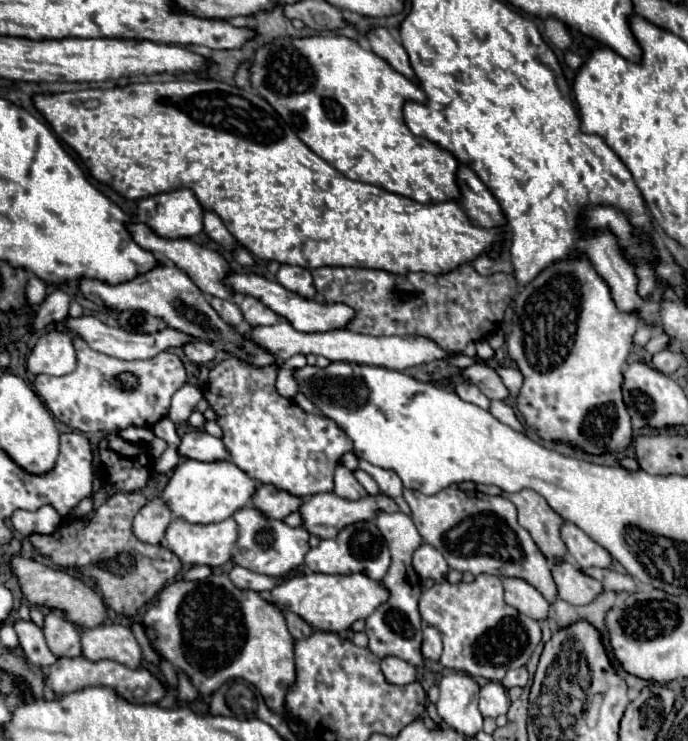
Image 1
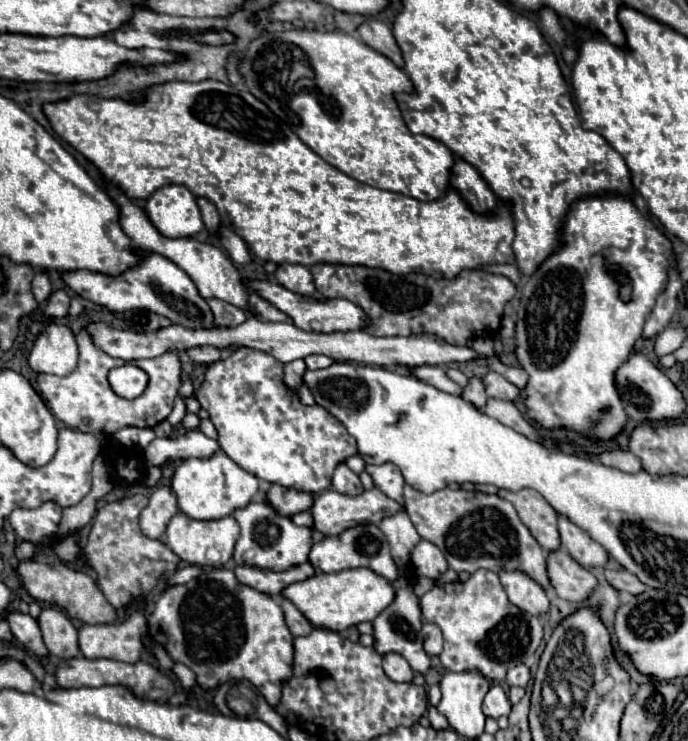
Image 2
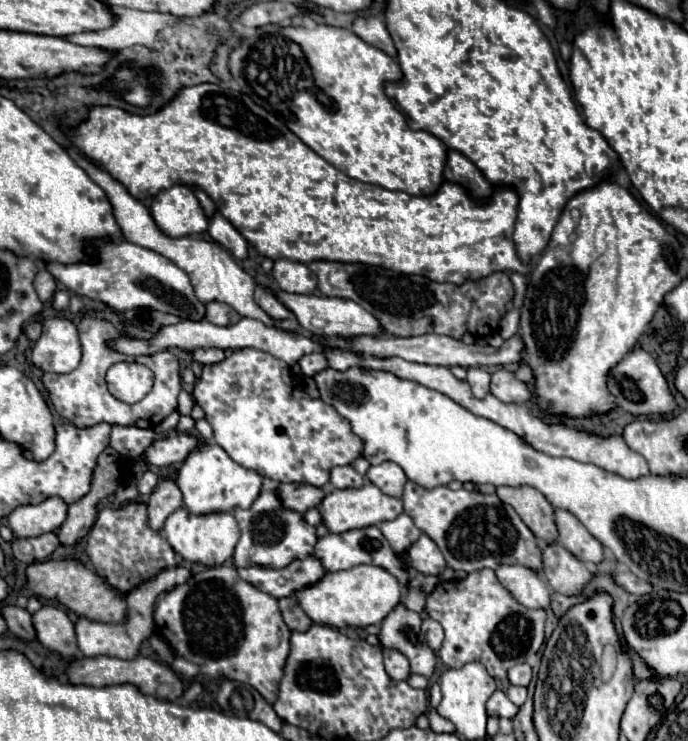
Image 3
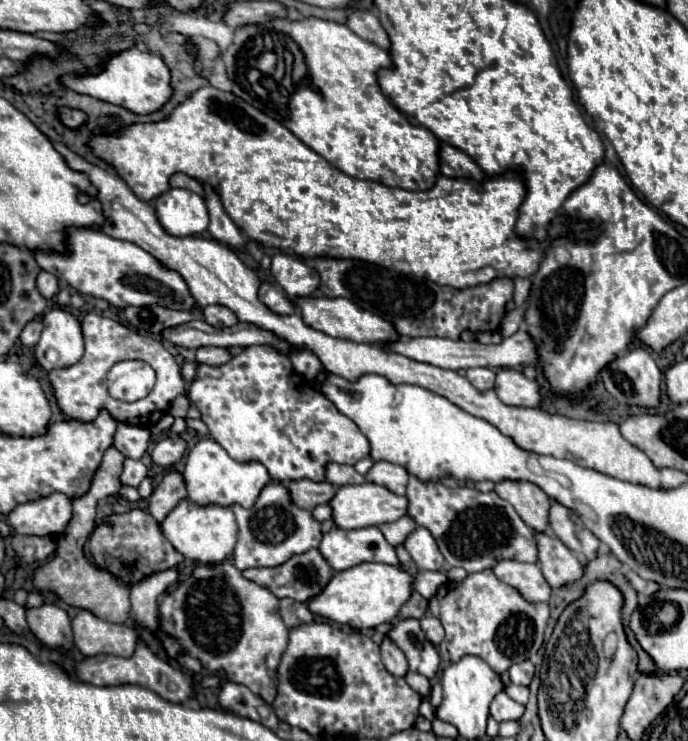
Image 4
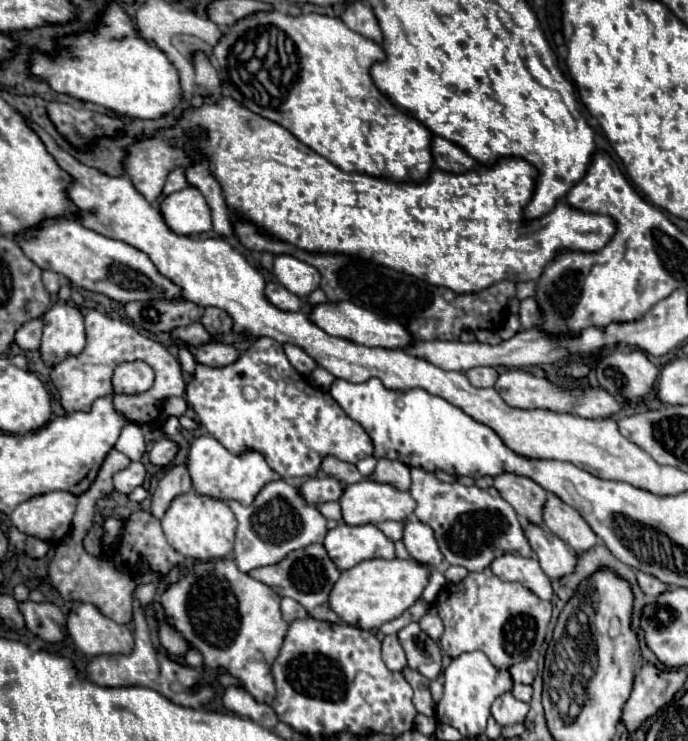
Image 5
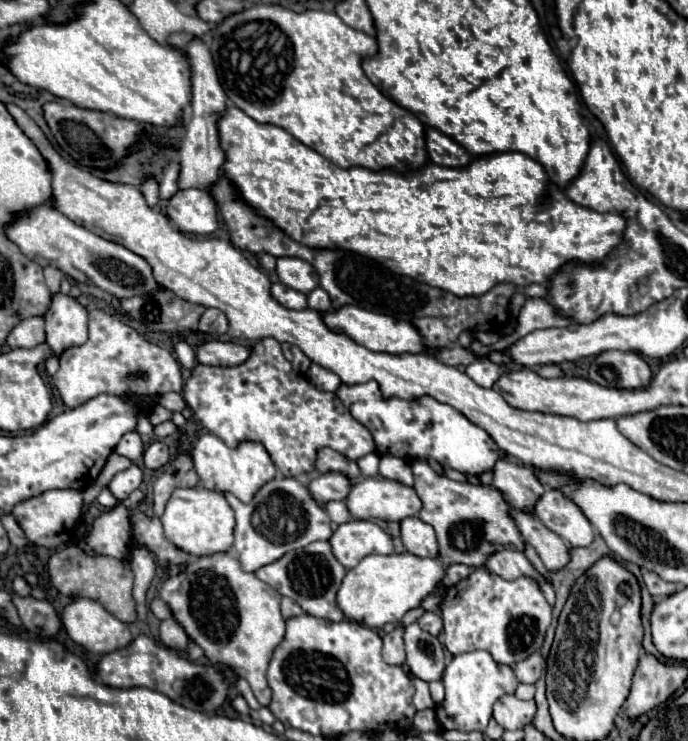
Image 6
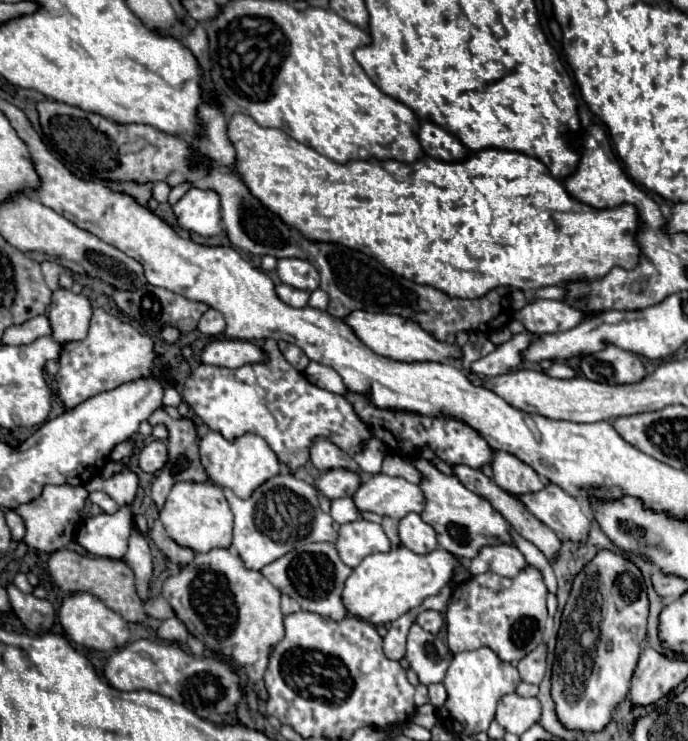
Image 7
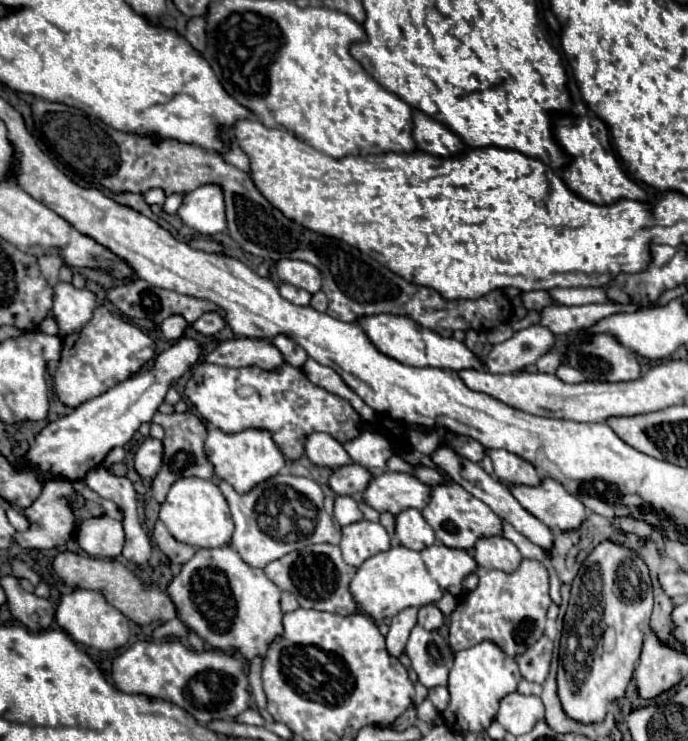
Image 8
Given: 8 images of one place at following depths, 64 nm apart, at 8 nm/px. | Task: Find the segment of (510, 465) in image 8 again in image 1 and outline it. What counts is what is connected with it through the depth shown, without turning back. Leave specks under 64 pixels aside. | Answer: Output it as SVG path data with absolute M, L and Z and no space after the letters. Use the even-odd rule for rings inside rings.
M522 490L516 494L502 492L502 496L518 508L518 522L530 532L540 552L550 562L560 562L566 552L566 546L560 538L560 526L564 520L558 518L548 502L534 490Z

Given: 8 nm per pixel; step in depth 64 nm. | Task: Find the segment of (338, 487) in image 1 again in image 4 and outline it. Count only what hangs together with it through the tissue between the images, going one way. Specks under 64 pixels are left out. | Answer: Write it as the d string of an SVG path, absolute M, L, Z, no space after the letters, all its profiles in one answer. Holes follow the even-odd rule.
M330 462L330 464L326 466L326 480L332 482L334 486L346 486L346 484L364 482L364 476L358 474L358 472L354 470L354 466Z

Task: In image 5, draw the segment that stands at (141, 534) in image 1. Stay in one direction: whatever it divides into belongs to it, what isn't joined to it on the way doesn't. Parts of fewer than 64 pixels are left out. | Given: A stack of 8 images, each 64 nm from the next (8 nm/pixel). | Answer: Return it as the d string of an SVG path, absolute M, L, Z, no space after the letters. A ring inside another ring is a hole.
M186 464L172 466L164 474L164 478L158 482L158 486L156 486L154 494L152 494L152 508L150 508L150 512L156 518L162 518L166 508L174 500L174 496L190 492L190 490L192 490L192 478L188 474L188 466Z

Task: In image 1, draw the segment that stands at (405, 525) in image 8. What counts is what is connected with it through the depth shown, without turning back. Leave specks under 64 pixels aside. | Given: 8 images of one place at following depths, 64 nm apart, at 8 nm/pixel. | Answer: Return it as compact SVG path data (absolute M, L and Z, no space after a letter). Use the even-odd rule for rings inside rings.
M430 544L418 546L418 550L414 552L414 558L412 558L412 564L420 578L432 578L436 582L442 582L448 572L448 564L446 564L444 556Z

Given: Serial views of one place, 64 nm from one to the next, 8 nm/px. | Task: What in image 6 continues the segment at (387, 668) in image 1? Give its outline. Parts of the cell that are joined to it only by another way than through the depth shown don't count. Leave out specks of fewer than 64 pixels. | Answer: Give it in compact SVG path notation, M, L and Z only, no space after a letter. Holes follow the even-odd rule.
M394 624L394 630L388 632L384 636L384 648L382 648L382 656L386 662L390 664L402 664L404 662L404 624Z

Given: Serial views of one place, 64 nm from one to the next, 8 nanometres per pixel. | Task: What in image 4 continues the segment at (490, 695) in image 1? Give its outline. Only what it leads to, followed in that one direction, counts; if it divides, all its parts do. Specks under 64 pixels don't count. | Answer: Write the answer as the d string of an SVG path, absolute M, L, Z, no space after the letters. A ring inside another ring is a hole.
M506 692L496 694L496 698L490 704L490 714L496 722L506 722L506 720L520 720L524 714L524 706L514 702Z

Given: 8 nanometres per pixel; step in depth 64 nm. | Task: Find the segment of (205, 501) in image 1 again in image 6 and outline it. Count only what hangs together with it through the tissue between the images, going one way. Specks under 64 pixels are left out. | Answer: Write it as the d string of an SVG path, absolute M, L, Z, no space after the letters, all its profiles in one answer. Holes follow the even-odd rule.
M206 432L194 444L192 454L194 454L194 466L198 470L198 476L202 478L204 488L216 492L232 492L242 502L250 502L250 498L258 492L258 488L268 480L272 480L278 472L262 442L244 440L236 448L230 448L218 436Z

